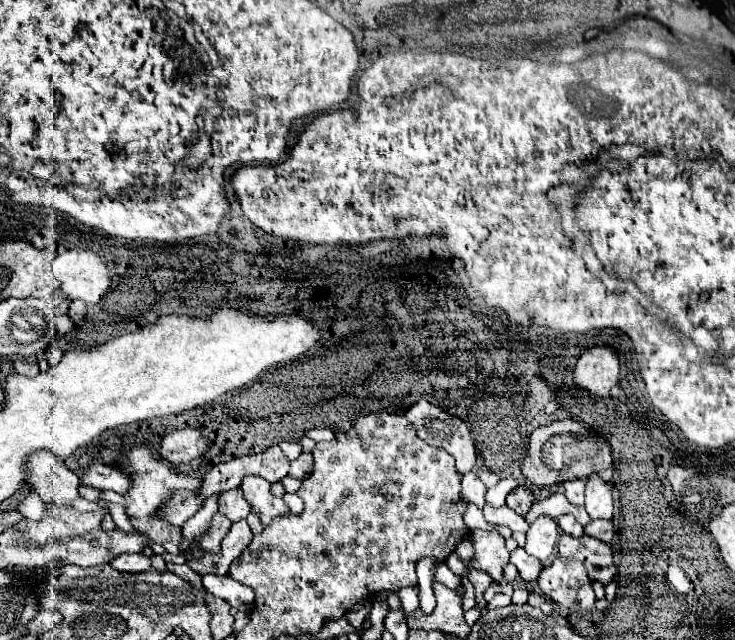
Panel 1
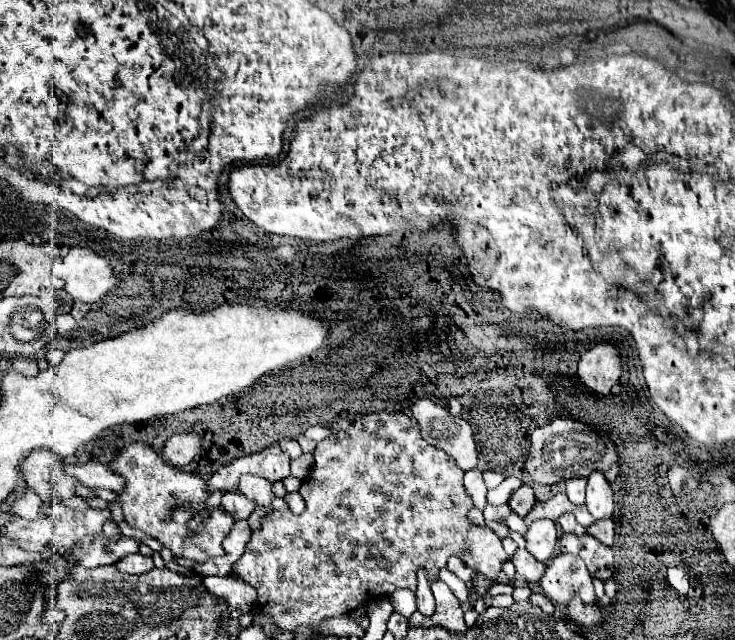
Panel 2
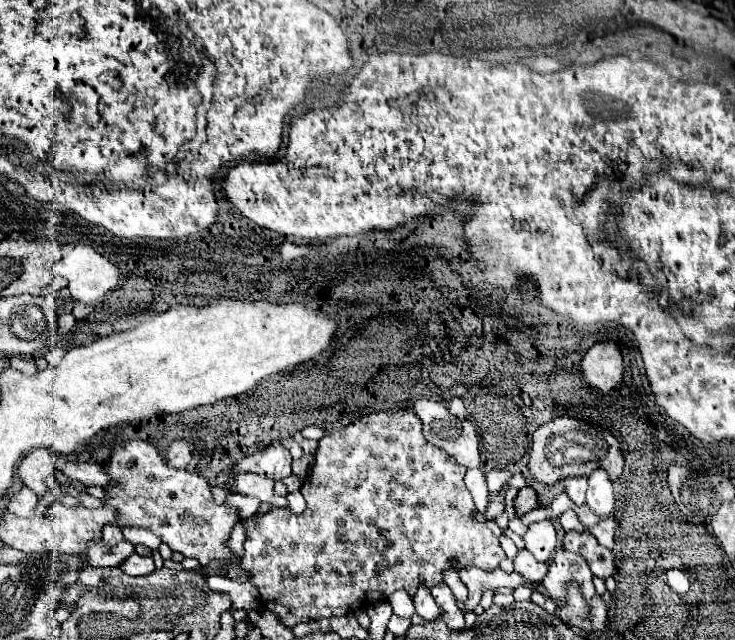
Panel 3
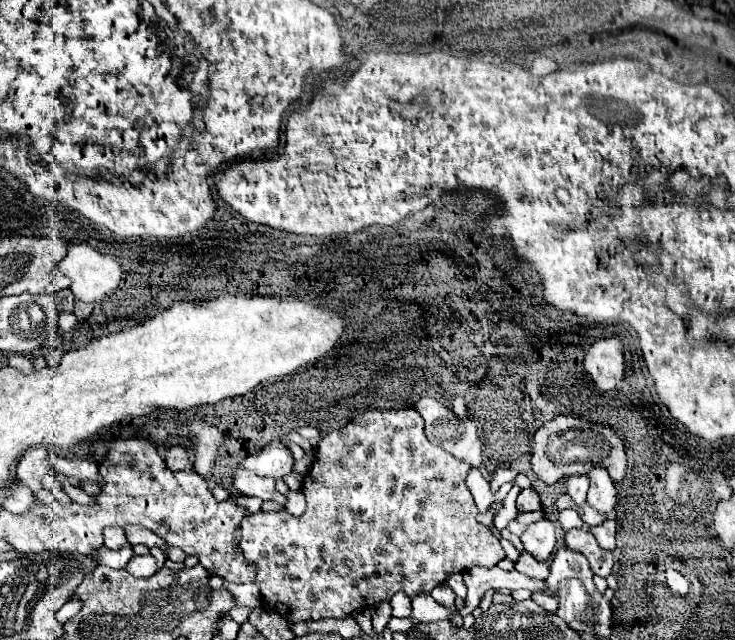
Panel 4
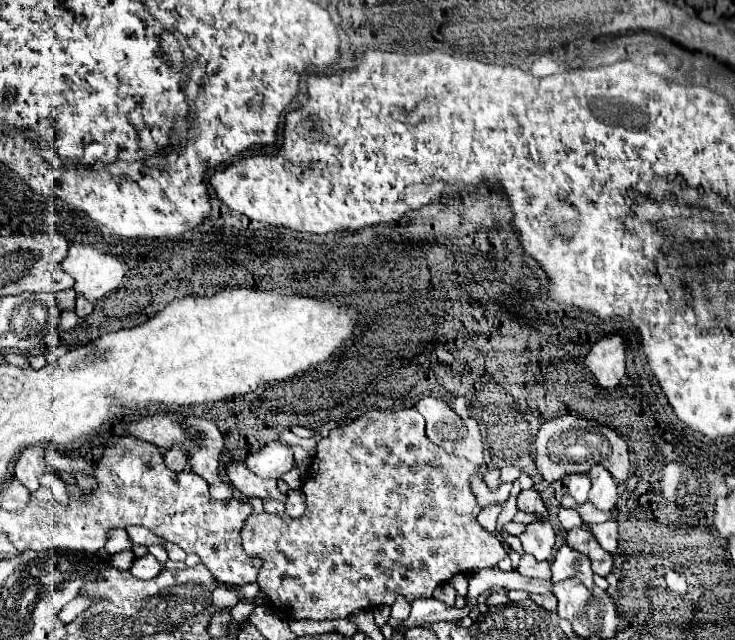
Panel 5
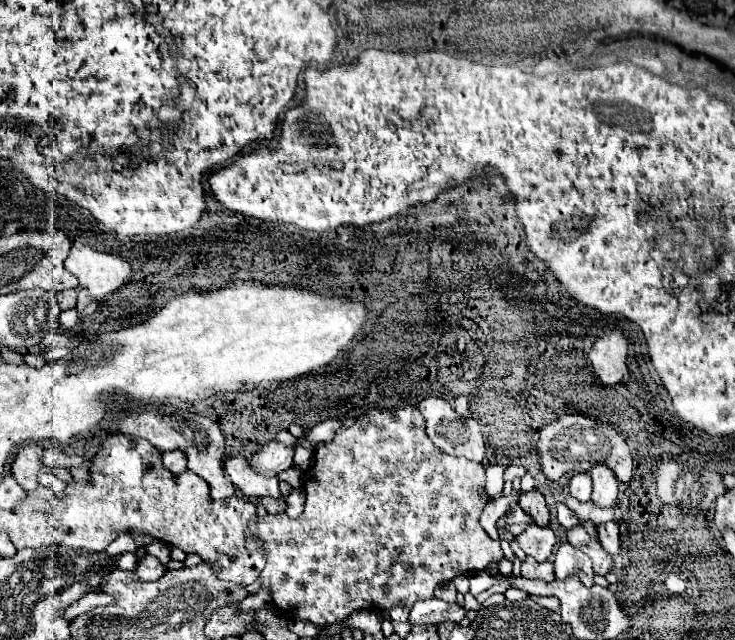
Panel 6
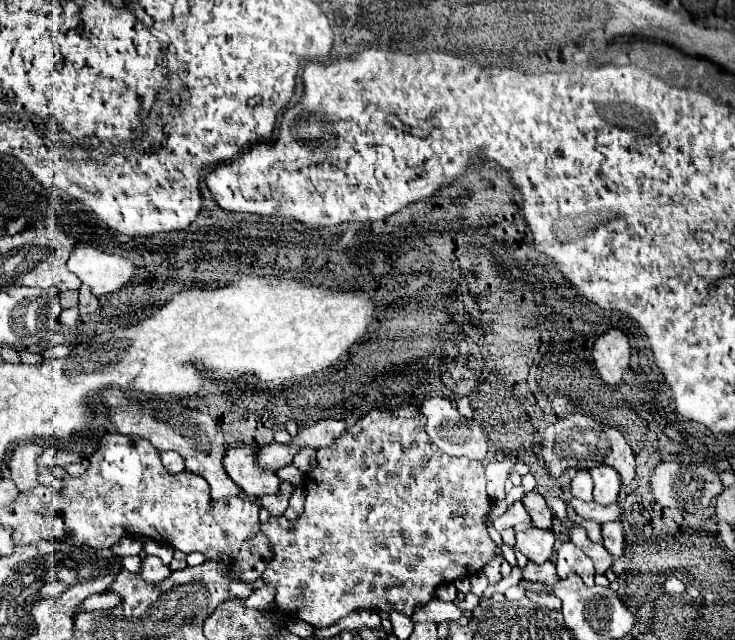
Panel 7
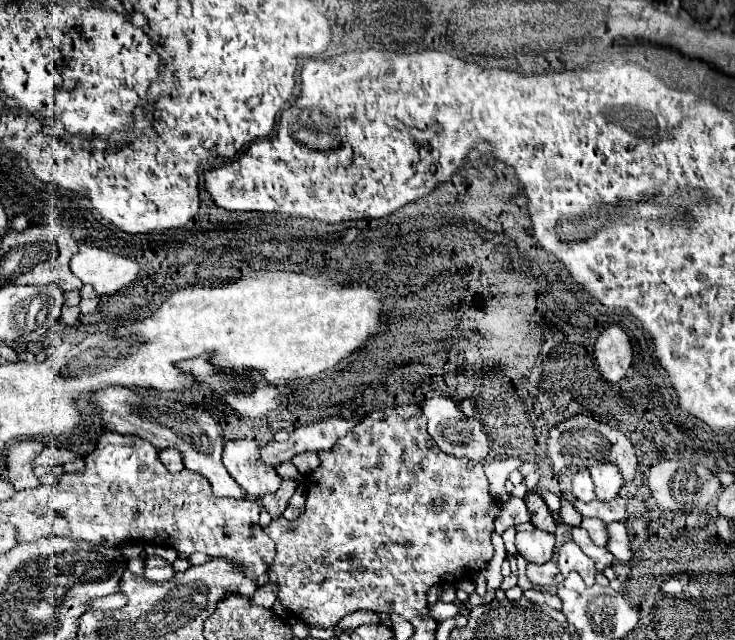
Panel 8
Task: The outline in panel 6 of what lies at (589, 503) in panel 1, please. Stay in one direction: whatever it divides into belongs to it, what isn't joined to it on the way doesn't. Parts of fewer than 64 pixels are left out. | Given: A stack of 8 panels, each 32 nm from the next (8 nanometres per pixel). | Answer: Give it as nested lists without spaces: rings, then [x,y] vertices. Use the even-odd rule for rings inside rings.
[[[598,464],[590,470],[594,488],[592,488],[592,502],[600,508],[612,508],[616,504],[616,496],[618,496],[618,486],[620,482],[616,480],[614,472],[608,470],[606,466]]]

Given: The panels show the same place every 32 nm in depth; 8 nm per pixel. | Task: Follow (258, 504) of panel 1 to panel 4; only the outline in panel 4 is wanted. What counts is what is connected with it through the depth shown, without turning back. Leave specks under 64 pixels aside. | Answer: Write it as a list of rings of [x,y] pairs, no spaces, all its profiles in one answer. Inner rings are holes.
[[[236,470],[232,474],[234,478],[234,488],[238,490],[238,494],[250,494],[250,496],[258,496],[260,500],[272,500],[276,504],[286,504],[286,496],[282,496],[280,492],[276,492],[274,488],[274,480],[268,478],[260,478],[254,472],[248,470]]]

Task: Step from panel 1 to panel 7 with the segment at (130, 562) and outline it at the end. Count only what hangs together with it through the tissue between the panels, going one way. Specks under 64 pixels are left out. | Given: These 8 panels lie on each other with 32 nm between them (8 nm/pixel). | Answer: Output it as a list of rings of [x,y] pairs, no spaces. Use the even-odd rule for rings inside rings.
[[[146,556],[142,560],[142,566],[140,566],[140,578],[146,580],[146,582],[160,582],[168,576],[170,568],[162,564],[160,558],[156,556]]]

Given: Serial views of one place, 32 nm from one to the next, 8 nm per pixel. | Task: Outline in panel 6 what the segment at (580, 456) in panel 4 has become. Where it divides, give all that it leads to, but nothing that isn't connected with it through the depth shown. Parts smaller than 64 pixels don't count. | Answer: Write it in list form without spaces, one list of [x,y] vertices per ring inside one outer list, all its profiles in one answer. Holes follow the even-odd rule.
[[[566,414],[540,428],[538,438],[540,470],[548,480],[558,480],[568,472],[588,472],[596,464],[608,466],[620,482],[632,478],[632,456],[624,438],[608,424],[600,424],[580,414]]]

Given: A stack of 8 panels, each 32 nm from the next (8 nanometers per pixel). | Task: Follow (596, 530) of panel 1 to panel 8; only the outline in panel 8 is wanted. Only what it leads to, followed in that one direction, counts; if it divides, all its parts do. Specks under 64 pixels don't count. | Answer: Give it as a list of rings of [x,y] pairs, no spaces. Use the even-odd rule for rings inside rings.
[[[610,522],[606,524],[606,532],[608,532],[608,544],[606,548],[622,562],[632,560],[634,552],[630,546],[630,538],[628,538],[628,530],[622,522]]]

